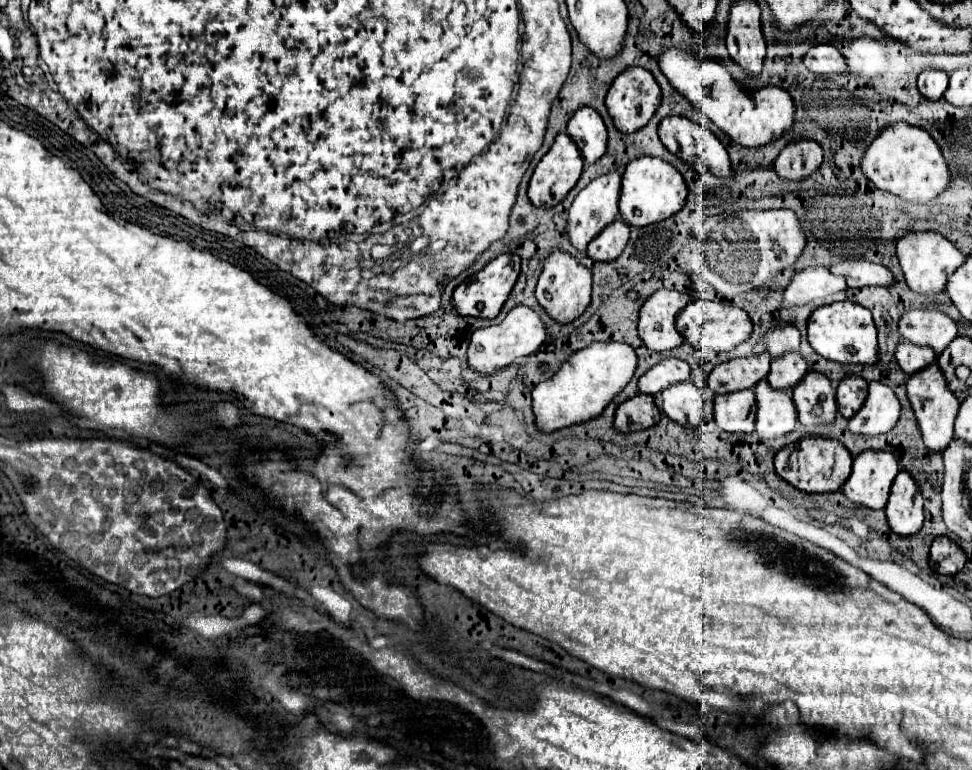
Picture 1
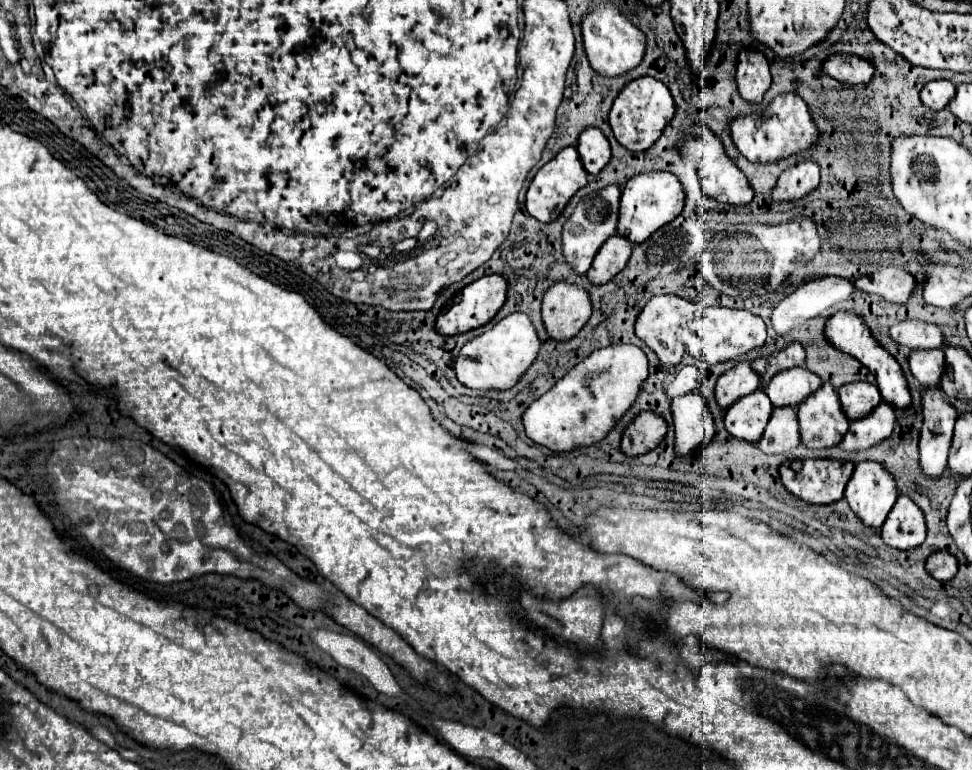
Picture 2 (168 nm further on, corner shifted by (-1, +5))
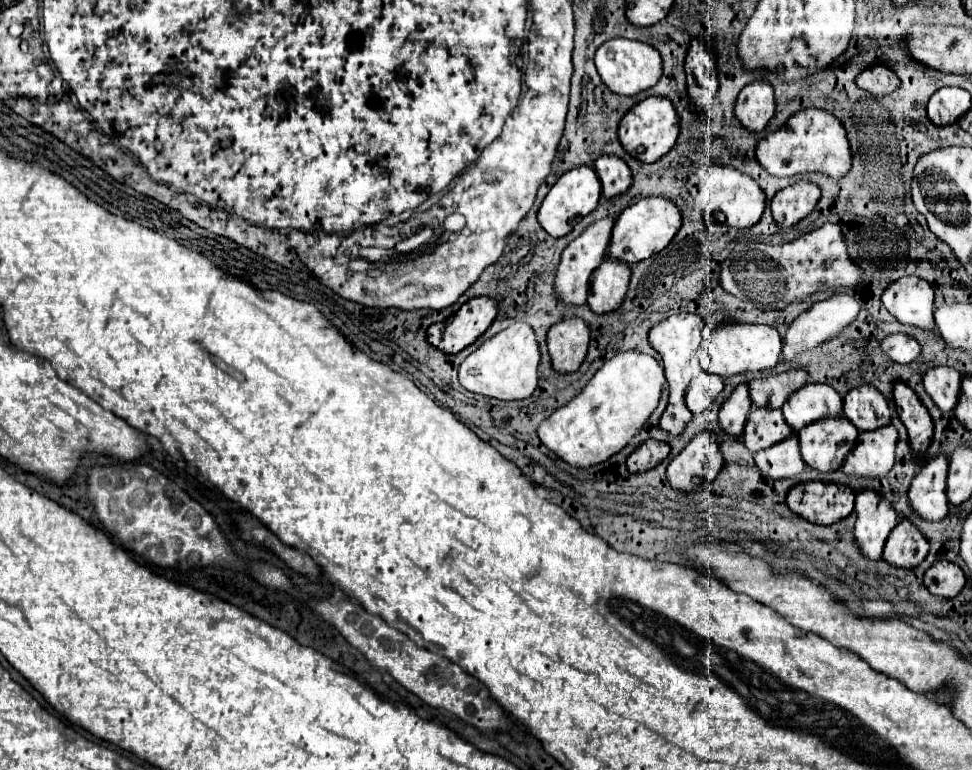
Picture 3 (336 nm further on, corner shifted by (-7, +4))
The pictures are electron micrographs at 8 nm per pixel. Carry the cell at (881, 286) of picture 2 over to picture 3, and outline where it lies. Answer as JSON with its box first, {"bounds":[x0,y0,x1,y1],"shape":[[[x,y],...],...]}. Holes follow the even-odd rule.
{"bounds":[882,277,934,329],"shape":[[[902,277],[892,281],[882,293],[882,303],[900,323],[934,329],[934,291],[920,277]]]}

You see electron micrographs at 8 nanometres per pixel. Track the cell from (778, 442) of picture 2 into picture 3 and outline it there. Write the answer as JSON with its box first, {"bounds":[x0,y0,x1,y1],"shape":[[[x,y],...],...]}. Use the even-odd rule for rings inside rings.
{"bounds":[754,435,806,479],"shape":[[[798,435],[788,437],[786,441],[780,441],[778,445],[772,445],[770,449],[758,451],[754,455],[756,465],[760,471],[772,479],[786,479],[794,477],[804,471],[806,463],[802,461],[800,449],[798,449]]]}

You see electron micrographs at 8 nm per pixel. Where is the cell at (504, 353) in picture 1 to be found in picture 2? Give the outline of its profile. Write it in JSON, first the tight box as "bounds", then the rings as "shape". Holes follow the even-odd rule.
{"bounds":[454,312,540,390],"shape":[[[514,312],[494,324],[490,330],[480,334],[478,338],[464,344],[456,362],[454,374],[460,384],[476,390],[508,390],[518,384],[518,380],[526,374],[530,364],[536,360],[540,350],[540,340],[528,316],[522,312]]]}

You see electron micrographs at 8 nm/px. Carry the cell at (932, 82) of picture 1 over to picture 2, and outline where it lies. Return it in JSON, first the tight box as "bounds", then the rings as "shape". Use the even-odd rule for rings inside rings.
{"bounds":[920,80,956,112],"shape":[[[932,80],[920,92],[922,104],[934,112],[946,108],[948,102],[954,98],[954,94],[956,94],[956,86],[950,84],[948,80]]]}

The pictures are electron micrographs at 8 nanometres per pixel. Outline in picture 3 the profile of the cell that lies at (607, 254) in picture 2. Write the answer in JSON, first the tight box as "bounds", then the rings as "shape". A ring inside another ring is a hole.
{"bounds":[588,257,630,313],"shape":[[[606,257],[590,277],[588,305],[592,307],[592,311],[608,313],[618,309],[628,291],[628,281],[630,281],[630,265]]]}

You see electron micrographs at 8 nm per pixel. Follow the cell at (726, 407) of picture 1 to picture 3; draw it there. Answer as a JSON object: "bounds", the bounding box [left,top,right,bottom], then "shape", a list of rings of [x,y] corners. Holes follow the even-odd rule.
{"bounds":[744,409,794,453],"shape":[[[750,409],[748,421],[744,425],[744,445],[758,453],[786,437],[790,437],[794,431],[786,421],[782,421],[780,409]]]}

